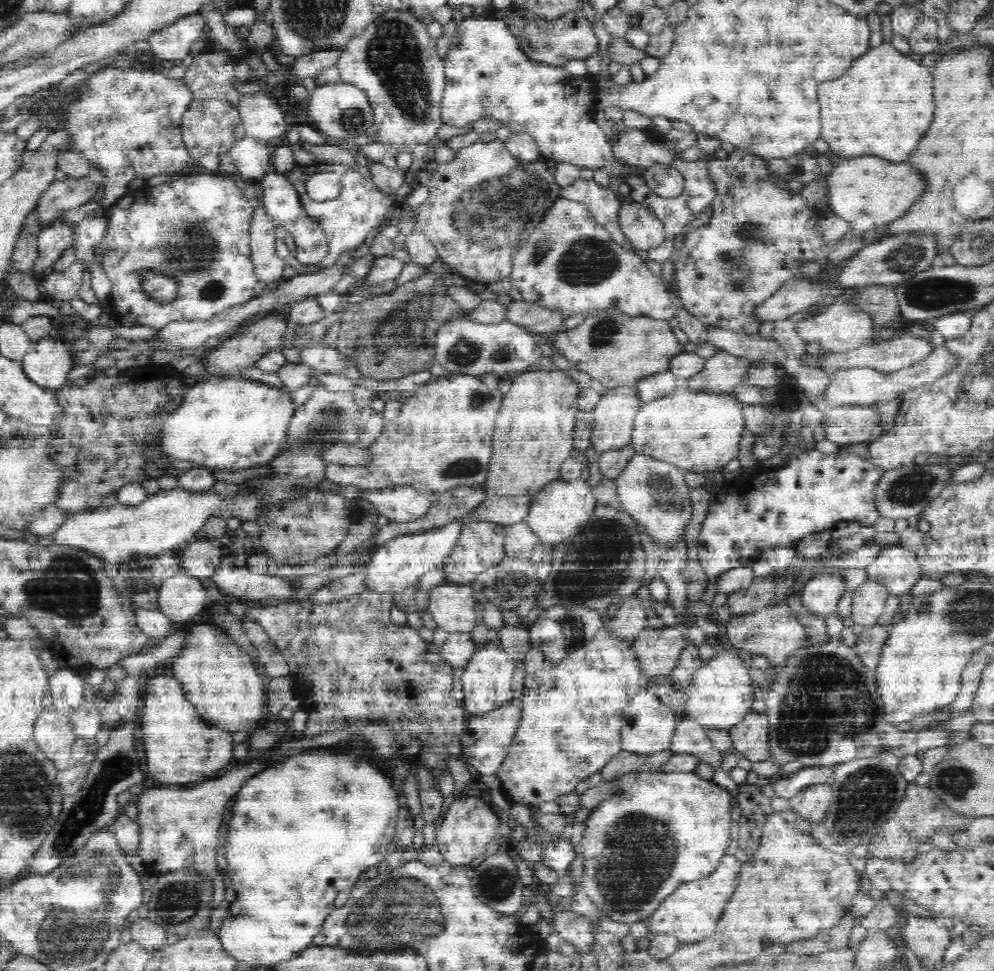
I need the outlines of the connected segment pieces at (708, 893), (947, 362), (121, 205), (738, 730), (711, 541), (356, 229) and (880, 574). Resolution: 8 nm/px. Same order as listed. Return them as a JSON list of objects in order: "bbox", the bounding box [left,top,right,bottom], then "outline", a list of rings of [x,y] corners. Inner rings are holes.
[{"bbox":[646,854,742,943],"outline":[[[724,854],[710,874],[677,886],[646,919],[649,932],[654,935],[673,932],[682,943],[700,942],[701,939],[710,936],[716,930],[728,899],[740,884],[741,861],[742,858],[737,854]]]},{"bbox":[816,342,960,410],"outline":[[[944,342],[942,345],[933,348],[932,352],[912,366],[905,366],[900,370],[883,373],[870,367],[854,367],[833,371],[832,382],[828,390],[816,399],[816,406],[820,410],[828,410],[836,404],[858,404],[872,405],[873,403],[884,403],[894,399],[896,394],[912,389],[920,384],[934,382],[936,378],[943,375],[946,371],[952,370],[958,366],[960,355]]]},{"bbox":[89,172,259,331],"outline":[[[213,172],[210,174],[182,174],[178,180],[172,180],[172,182],[166,181],[161,186],[150,187],[144,185],[140,189],[128,190],[128,192],[124,192],[123,196],[116,203],[105,210],[103,214],[104,234],[89,248],[92,249],[92,258],[104,269],[106,276],[112,283],[111,293],[109,295],[111,297],[111,313],[114,315],[129,316],[133,321],[138,322],[138,324],[150,326],[159,331],[161,328],[164,328],[166,324],[174,320],[210,318],[210,316],[214,316],[216,312],[224,310],[226,306],[240,304],[240,302],[244,302],[244,300],[255,296],[253,288],[259,280],[256,278],[254,269],[252,269],[252,263],[250,263],[249,226],[251,225],[252,217],[255,216],[255,210],[258,206],[255,202],[245,198],[244,190],[237,188],[235,181],[234,176],[220,175]],[[152,276],[174,279],[173,284],[176,285],[176,294],[170,299],[155,298],[154,295],[144,287],[144,282],[146,282],[148,277]]]},{"bbox":[729,712,772,762],"outline":[[[748,712],[729,730],[733,748],[752,762],[772,759],[769,716]]]},{"bbox":[699,446,884,580],"outline":[[[809,446],[795,459],[780,466],[775,472],[759,474],[750,489],[738,494],[730,494],[718,506],[712,504],[708,518],[700,532],[699,564],[707,573],[709,580],[736,568],[736,566],[753,564],[758,553],[771,547],[791,547],[810,532],[823,532],[834,528],[842,520],[853,520],[860,525],[873,526],[881,516],[876,502],[876,484],[884,474],[882,467],[871,458],[862,458],[854,453],[837,451],[828,454],[816,446]]]},{"bbox":[283,163,395,273],"outline":[[[313,163],[310,165],[295,164],[288,170],[285,175],[293,184],[293,188],[297,191],[301,209],[304,209],[304,216],[308,220],[316,224],[320,232],[324,233],[324,238],[328,243],[328,255],[324,258],[321,264],[316,266],[304,266],[297,260],[298,243],[289,233],[283,238],[289,247],[289,255],[287,256],[287,264],[295,268],[298,273],[312,272],[327,265],[330,261],[334,261],[338,254],[342,254],[346,248],[350,246],[360,246],[367,234],[372,231],[372,228],[378,227],[381,221],[388,215],[392,214],[395,204],[390,200],[389,196],[379,192],[375,184],[368,180],[358,168],[352,166],[332,163]],[[316,172],[336,172],[342,179],[342,194],[336,200],[328,200],[316,203],[306,195],[305,182],[308,176]]]},{"bbox":[865,544,924,597],"outline":[[[899,544],[884,548],[884,552],[865,570],[867,578],[881,582],[888,587],[890,595],[896,597],[915,589],[924,573],[916,550]]]}]

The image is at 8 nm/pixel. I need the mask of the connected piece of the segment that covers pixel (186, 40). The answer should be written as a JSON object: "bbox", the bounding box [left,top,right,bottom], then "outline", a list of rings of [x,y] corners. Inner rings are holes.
{"bbox":[143,12,205,64],"outline":[[[200,12],[186,14],[165,29],[153,32],[143,46],[166,64],[180,63],[190,55],[191,45],[200,39],[205,24]]]}

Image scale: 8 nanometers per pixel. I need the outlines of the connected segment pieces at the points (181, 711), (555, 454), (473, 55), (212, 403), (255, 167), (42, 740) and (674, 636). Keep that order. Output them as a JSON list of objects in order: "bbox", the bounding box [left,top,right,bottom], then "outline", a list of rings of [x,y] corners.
[{"bbox":[140,674,232,785],"outline":[[[158,674],[150,677],[144,693],[144,714],[140,718],[140,740],[144,744],[146,766],[154,780],[166,785],[196,782],[212,776],[216,770],[228,766],[232,760],[232,734],[217,724],[208,724],[196,714],[196,708],[184,698],[180,682],[172,676]]]},{"bbox":[487,364,583,496],"outline":[[[537,364],[514,374],[495,422],[487,496],[537,493],[545,484],[560,478],[562,461],[575,454],[574,426],[583,422],[576,400],[582,388],[557,367],[544,370]]]},{"bbox":[441,10,685,198],"outline":[[[477,10],[471,16],[464,17],[460,26],[456,26],[451,37],[451,46],[445,56],[445,76],[447,86],[441,104],[441,120],[446,126],[462,128],[474,124],[481,118],[498,120],[508,127],[512,134],[525,133],[534,138],[539,146],[542,159],[557,163],[570,163],[580,168],[592,168],[606,172],[614,178],[620,174],[640,176],[652,193],[662,198],[677,198],[685,188],[685,180],[677,168],[666,162],[648,165],[631,164],[615,157],[612,141],[608,139],[600,124],[594,120],[598,110],[598,78],[587,73],[574,75],[568,66],[553,66],[535,62],[527,58],[520,50],[516,37],[502,19],[497,19],[491,12]]]},{"bbox":[162,378,296,471],"outline":[[[250,378],[218,380],[204,379],[204,384],[194,384],[188,389],[180,406],[172,411],[164,423],[162,448],[176,460],[188,460],[205,464],[210,468],[225,468],[236,471],[239,468],[250,468],[257,463],[268,462],[278,450],[286,436],[288,422],[296,410],[292,392],[286,388],[276,388]]]},{"bbox":[223,135,272,181],"outline":[[[247,135],[238,139],[223,154],[232,159],[232,162],[238,167],[238,174],[246,181],[259,181],[261,177],[272,170],[268,143]]]},{"bbox":[34,706,76,770],"outline":[[[52,706],[40,712],[40,718],[34,724],[34,740],[40,750],[54,762],[57,770],[68,768],[75,763],[70,757],[70,746],[76,739],[69,715]]]},{"bbox":[629,626,684,683],"outline":[[[676,626],[640,632],[629,648],[636,655],[642,683],[653,676],[661,679],[672,674],[684,646],[684,635]]]}]

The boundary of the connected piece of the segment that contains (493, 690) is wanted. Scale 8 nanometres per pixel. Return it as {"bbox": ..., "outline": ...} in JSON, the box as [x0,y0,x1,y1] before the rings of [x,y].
{"bbox":[462,645,515,716],"outline":[[[484,645],[468,661],[462,676],[462,704],[468,716],[479,716],[490,713],[513,697],[512,678],[515,672],[514,657],[508,655],[501,647]]]}

